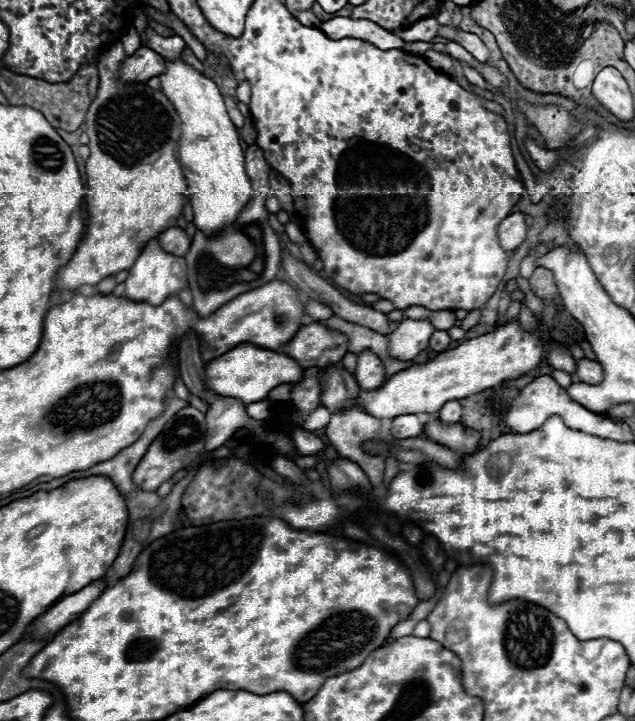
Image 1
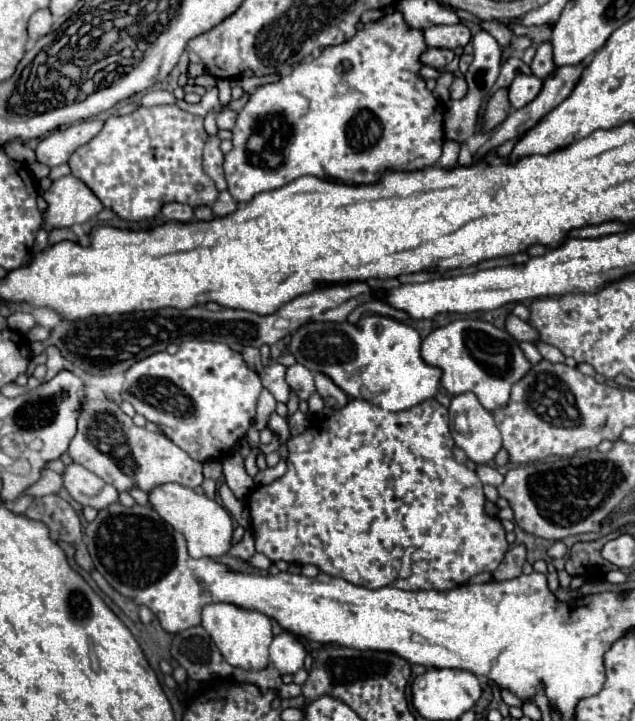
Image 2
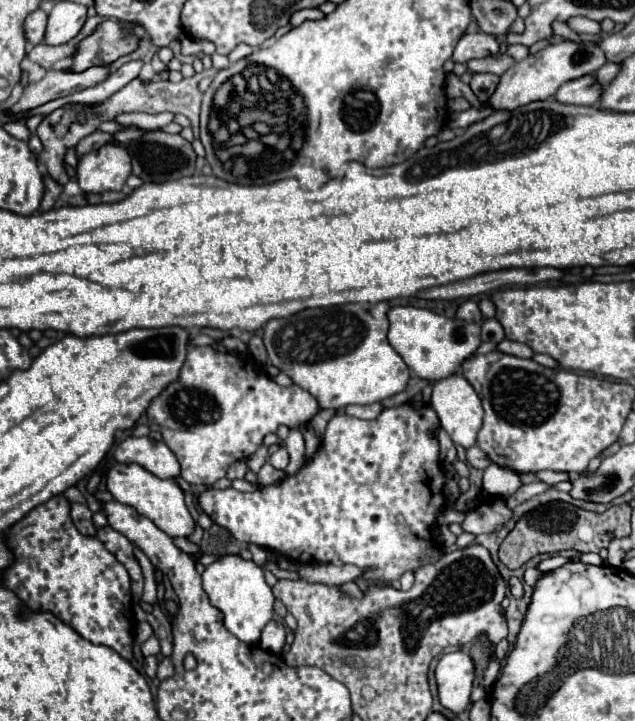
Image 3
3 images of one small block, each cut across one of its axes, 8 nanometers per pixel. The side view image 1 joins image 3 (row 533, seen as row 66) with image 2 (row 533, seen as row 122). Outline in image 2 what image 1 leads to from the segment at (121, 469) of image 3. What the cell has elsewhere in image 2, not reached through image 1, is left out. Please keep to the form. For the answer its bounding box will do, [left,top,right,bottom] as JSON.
[150,484,234,558]

